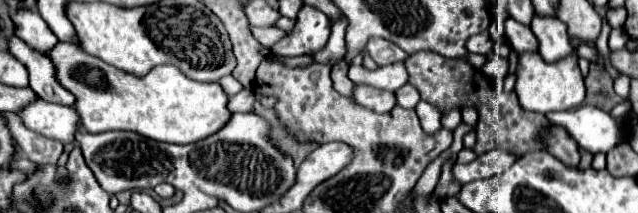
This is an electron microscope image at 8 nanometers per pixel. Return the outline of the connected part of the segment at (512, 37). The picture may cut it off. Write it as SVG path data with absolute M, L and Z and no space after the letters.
M507 17L505 33L507 33L507 39L509 39L509 43L513 45L513 49L517 53L521 53L521 51L537 51L537 39L535 39L533 31L527 25L517 23L515 19Z

